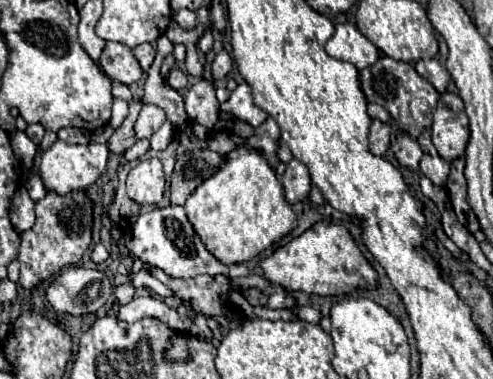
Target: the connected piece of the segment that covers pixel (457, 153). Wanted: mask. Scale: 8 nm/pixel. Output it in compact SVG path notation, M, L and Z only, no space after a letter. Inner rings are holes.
M444 92L432 114L432 142L440 156L448 162L460 158L468 144L468 116L464 102L454 92Z

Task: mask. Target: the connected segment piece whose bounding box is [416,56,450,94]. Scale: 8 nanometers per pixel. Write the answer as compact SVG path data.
M440 56L432 58L432 60L420 60L416 62L416 72L426 78L440 94L446 90L448 82L450 82L450 72L446 70L446 64L442 62Z

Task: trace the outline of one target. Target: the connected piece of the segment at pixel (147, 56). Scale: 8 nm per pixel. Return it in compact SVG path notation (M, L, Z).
M140 44L140 46L136 46L136 48L132 48L132 52L134 52L134 56L136 56L136 60L140 62L140 66L142 66L142 70L146 72L148 68L150 68L150 64L152 64L152 60L154 60L154 56L156 56L156 50L154 50L154 46L152 44Z

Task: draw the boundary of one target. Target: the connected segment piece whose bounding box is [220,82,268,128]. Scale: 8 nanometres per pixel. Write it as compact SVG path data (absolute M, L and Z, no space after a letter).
M246 82L240 84L240 86L230 94L230 98L228 98L224 104L220 104L220 110L232 114L232 118L236 118L236 120L248 122L248 124L254 126L254 128L260 126L260 124L268 118L268 114L266 114L264 110L260 110L258 106L254 106L254 102L252 102L252 92L250 92L250 86L248 86Z

